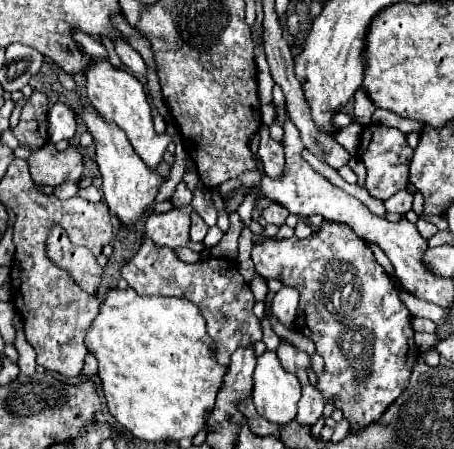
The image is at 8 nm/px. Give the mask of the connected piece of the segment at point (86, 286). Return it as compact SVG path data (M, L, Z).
M53 227L45 239L47 257L63 267L71 279L87 293L95 293L103 275L101 265L95 261L95 255L85 247L73 245L61 227Z

